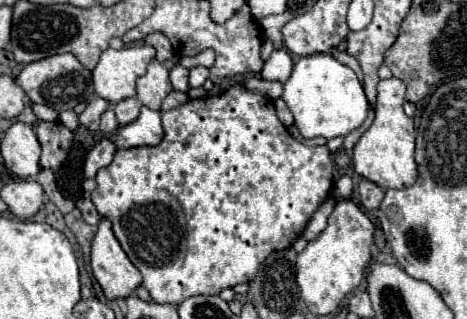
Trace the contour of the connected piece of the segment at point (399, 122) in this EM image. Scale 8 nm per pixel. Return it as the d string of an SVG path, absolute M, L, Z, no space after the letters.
M396 77L384 79L378 83L374 123L354 147L352 163L354 163L356 173L376 183L382 189L410 187L418 177L418 163L414 161L416 138L414 122L410 117L406 117L402 109L404 93L406 93L406 85Z

